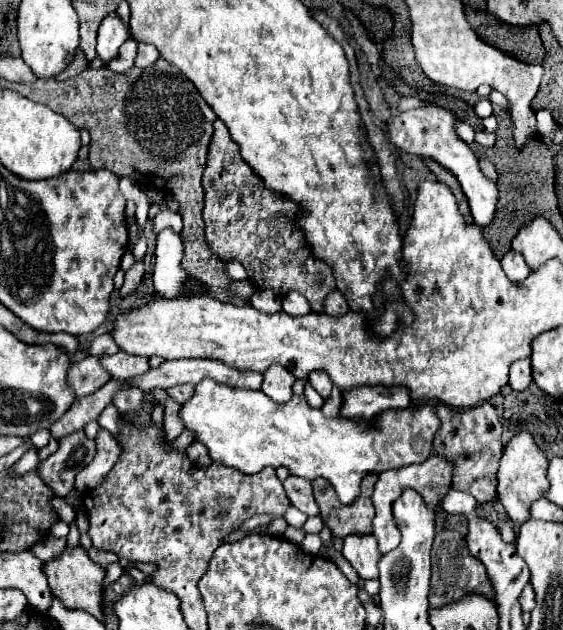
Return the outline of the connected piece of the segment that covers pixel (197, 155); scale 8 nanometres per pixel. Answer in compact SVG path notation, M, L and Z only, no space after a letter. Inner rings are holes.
M159 58L149 68L129 68L123 74L109 72L103 68L87 68L81 74L65 82L39 80L33 84L17 84L17 92L35 102L49 106L51 110L63 114L79 128L87 128L91 134L91 152L89 162L93 170L105 168L117 176L129 176L135 182L151 184L157 188L169 186L169 174L181 176L181 210L185 222L185 266L189 272L195 272L201 282L209 286L209 294L215 300L245 306L245 300L229 294L229 284L233 282L227 276L225 262L211 252L205 240L205 222L203 222L203 186L201 176L207 164L209 142L213 136L215 112L201 98L189 78L185 78L173 64ZM143 174L153 174L143 178ZM167 174L167 178L161 178Z

